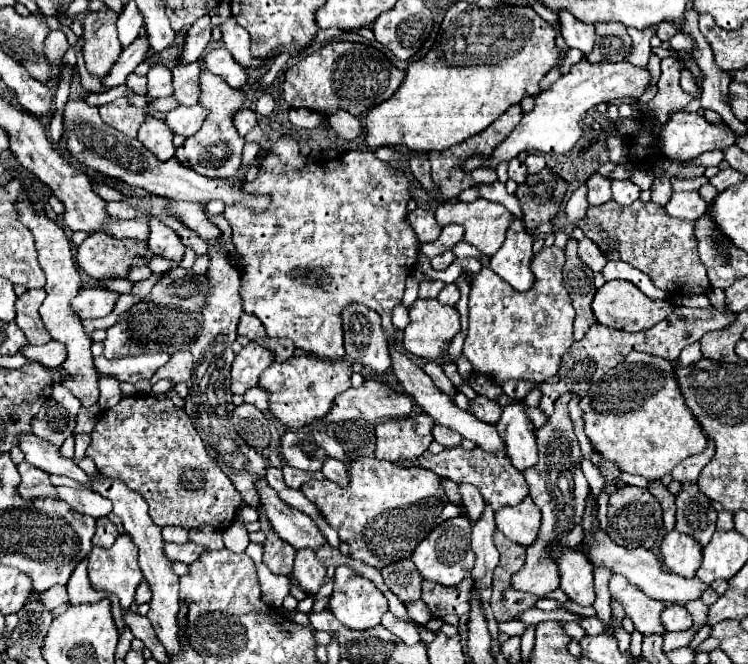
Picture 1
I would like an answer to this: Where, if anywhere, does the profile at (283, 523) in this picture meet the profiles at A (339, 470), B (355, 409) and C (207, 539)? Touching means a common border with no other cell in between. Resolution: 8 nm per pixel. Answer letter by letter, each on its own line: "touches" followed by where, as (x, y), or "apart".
A: apart
B: apart
C: apart

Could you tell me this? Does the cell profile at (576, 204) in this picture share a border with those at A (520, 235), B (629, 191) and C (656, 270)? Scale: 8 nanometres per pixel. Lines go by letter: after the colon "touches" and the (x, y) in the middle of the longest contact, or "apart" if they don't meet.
A: apart
B: apart
C: touches (583, 216)

